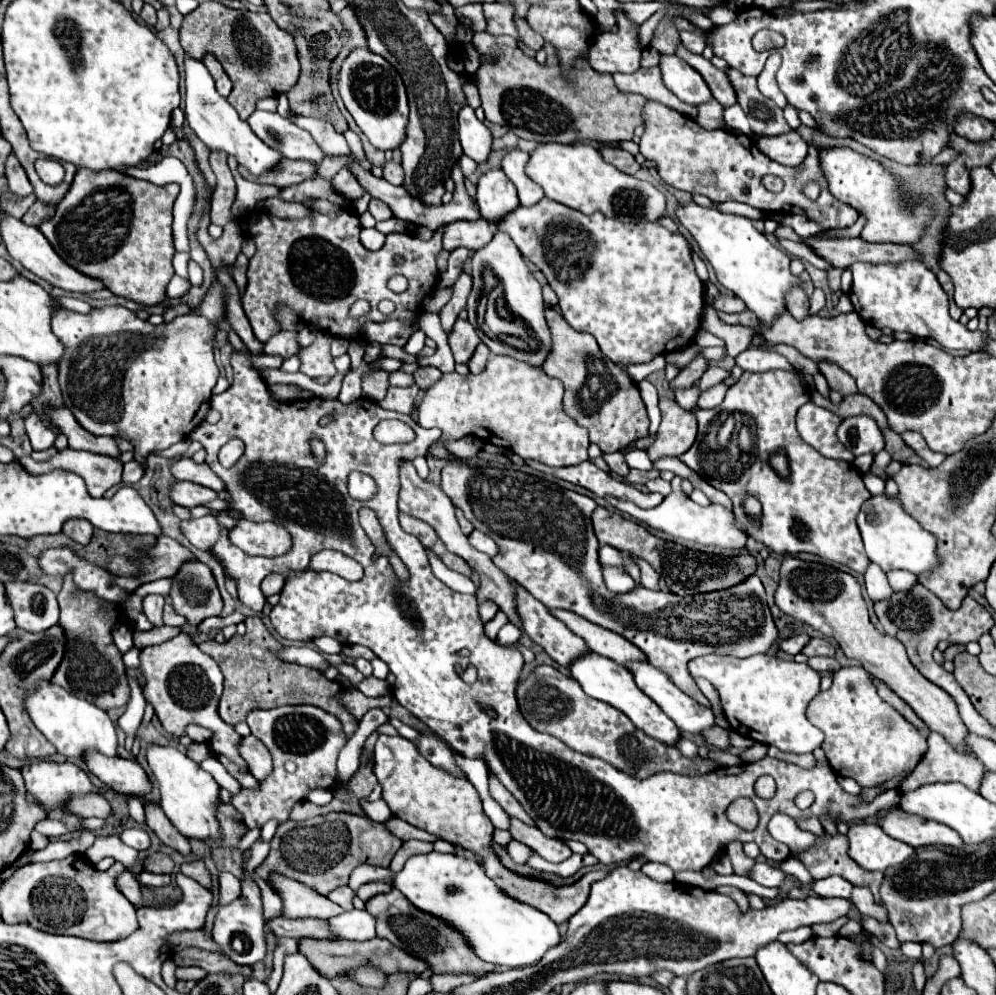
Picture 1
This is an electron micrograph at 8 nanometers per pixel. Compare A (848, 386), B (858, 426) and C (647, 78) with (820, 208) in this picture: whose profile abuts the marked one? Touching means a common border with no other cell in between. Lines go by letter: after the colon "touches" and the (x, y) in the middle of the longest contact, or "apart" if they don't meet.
A: apart
B: apart
C: touches (660, 102)

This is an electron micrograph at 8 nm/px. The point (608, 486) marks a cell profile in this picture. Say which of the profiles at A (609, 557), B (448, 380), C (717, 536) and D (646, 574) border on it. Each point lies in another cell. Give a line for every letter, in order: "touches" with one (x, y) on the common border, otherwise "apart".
A: apart
B: touches (555, 466)
C: touches (633, 502)
D: apart

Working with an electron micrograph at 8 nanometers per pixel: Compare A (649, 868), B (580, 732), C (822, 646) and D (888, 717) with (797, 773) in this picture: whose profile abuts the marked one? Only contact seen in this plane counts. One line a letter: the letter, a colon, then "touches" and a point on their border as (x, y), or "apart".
A: touches (661, 863)
B: touches (596, 756)
C: apart
D: touches (832, 770)

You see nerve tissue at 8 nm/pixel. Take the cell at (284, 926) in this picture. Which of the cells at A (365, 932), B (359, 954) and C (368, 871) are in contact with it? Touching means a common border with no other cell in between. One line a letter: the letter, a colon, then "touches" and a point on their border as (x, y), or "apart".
A: touches (331, 929)
B: touches (317, 939)
C: apart

